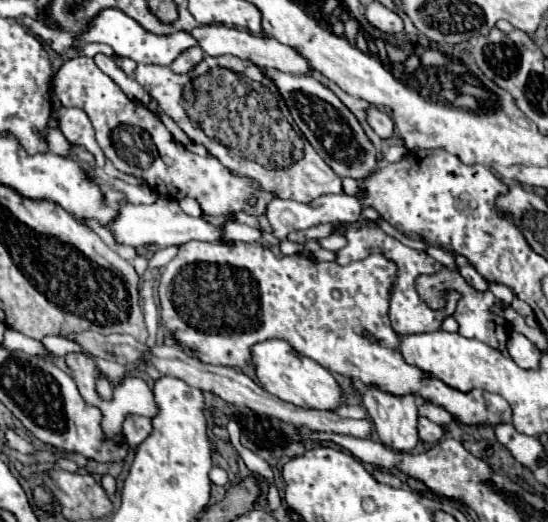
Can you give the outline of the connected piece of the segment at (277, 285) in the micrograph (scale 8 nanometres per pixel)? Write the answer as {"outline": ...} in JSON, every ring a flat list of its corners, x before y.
{"outline":[[189,241,179,247,175,259,171,259,163,269,157,291,165,333,171,333,185,353,203,363,245,367,251,363,251,345,267,339,285,339,297,353,317,361,331,373,341,373,355,381,359,379,365,385,379,385,379,389,395,395,415,393,425,401,445,407,455,419,467,425,511,423,511,407,503,397,483,389,461,393,435,377,423,379,423,371,405,363,403,355,399,353,399,335,391,329,387,317,393,279,395,265,379,255,371,255,349,265,339,265,319,263,301,255,279,259,267,247,257,243,235,243,235,247,227,247]]}

